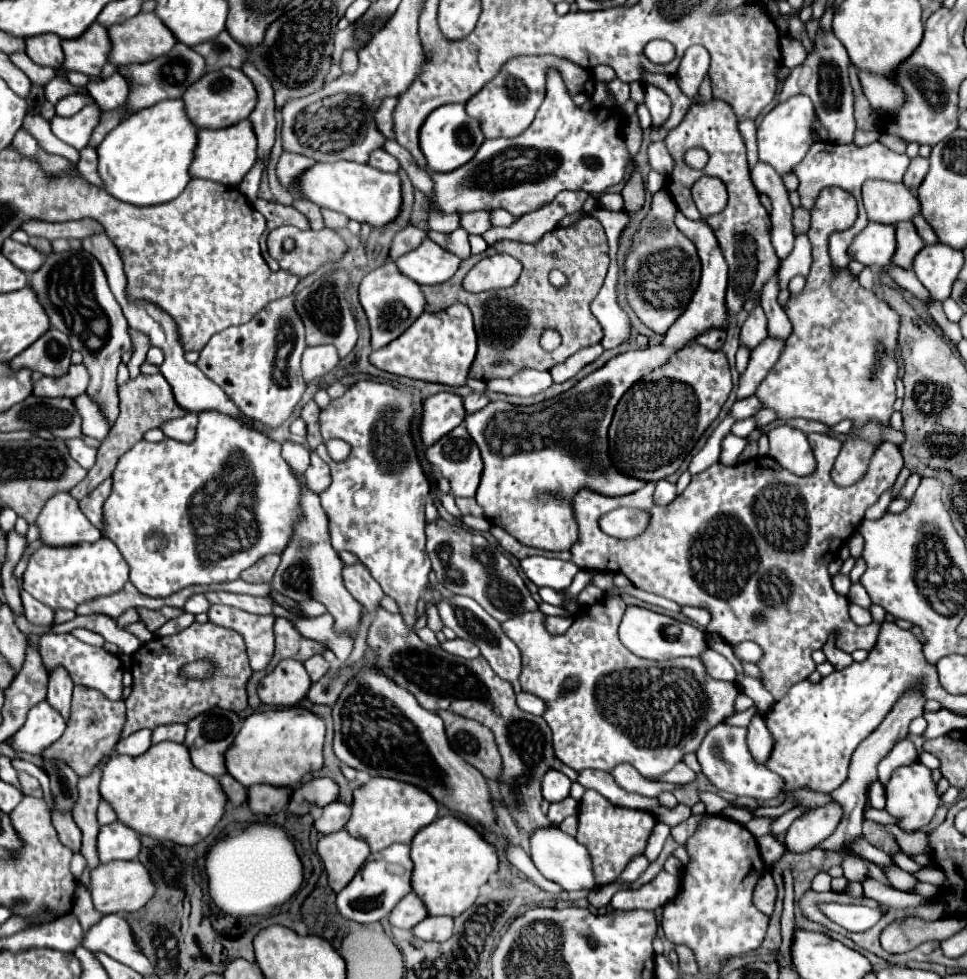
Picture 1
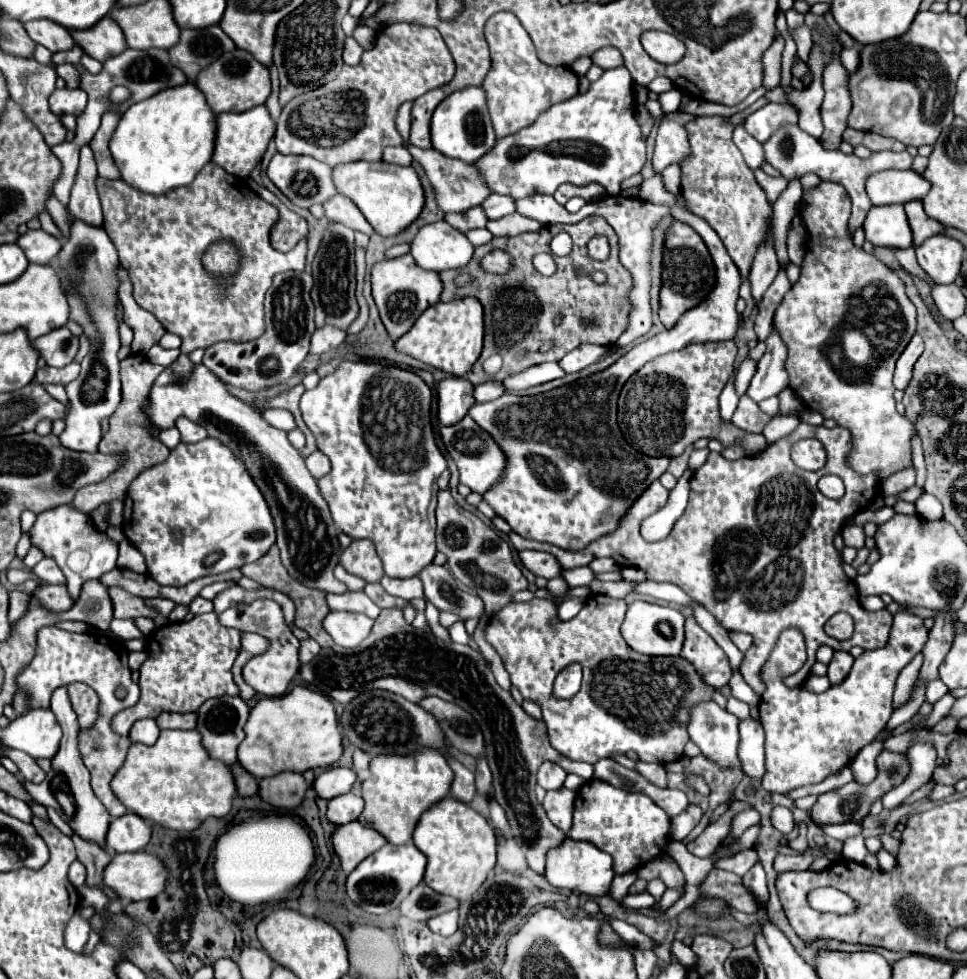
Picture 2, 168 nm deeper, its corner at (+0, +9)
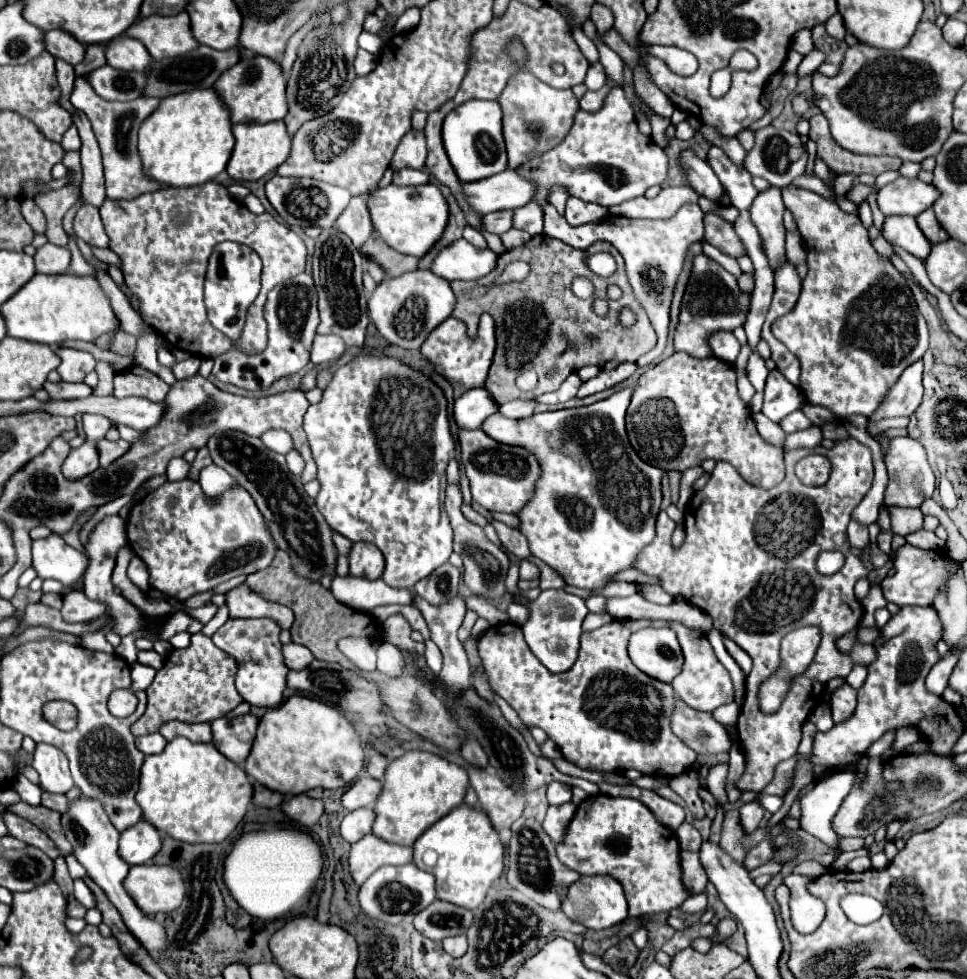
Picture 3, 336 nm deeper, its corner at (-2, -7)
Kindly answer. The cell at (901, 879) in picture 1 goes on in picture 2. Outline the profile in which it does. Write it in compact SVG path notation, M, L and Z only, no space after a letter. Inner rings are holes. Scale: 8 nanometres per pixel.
M856 836L856 838L850 838L850 840L844 842L842 856L848 858L848 860L854 860L854 862L864 862L866 856L876 856L876 852L870 852L864 844L864 838Z

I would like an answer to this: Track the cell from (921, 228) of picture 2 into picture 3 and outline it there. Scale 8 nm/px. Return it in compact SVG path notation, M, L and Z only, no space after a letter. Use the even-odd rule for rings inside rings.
M932 208L924 210L916 220L918 220L920 230L926 234L926 238L928 238L932 244L938 244L938 242L944 242L944 240L950 238L950 236L944 232L944 228L940 228L940 222L936 220L936 214L932 212Z

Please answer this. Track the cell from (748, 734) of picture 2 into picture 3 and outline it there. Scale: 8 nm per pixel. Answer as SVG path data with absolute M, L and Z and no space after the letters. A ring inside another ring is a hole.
M756 800L744 804L740 808L740 824L742 824L744 834L752 834L758 828L762 816L764 816L764 808Z

